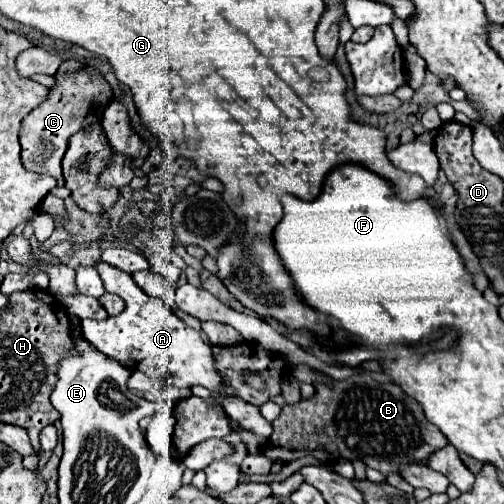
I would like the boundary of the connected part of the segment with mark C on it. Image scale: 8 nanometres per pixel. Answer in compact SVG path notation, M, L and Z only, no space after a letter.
M86 68L72 74L56 74L54 78L56 84L50 88L48 98L36 110L24 116L20 128L20 144L24 168L56 178L60 186L60 162L68 148L68 138L84 126L96 120L100 122L106 104L112 100L112 88L94 68Z

